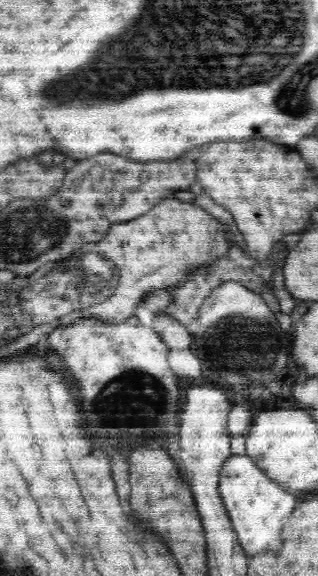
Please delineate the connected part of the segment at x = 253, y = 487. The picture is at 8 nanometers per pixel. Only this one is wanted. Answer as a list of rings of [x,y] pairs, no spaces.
[[[232,454],[221,466],[220,481],[218,481],[218,492],[224,502],[226,514],[248,557],[258,551],[282,547],[280,529],[296,507],[296,497],[292,495],[293,492],[280,489],[280,485],[276,485],[276,481],[272,481],[272,479],[268,481],[269,477],[260,471],[261,469],[252,463],[248,454]]]

